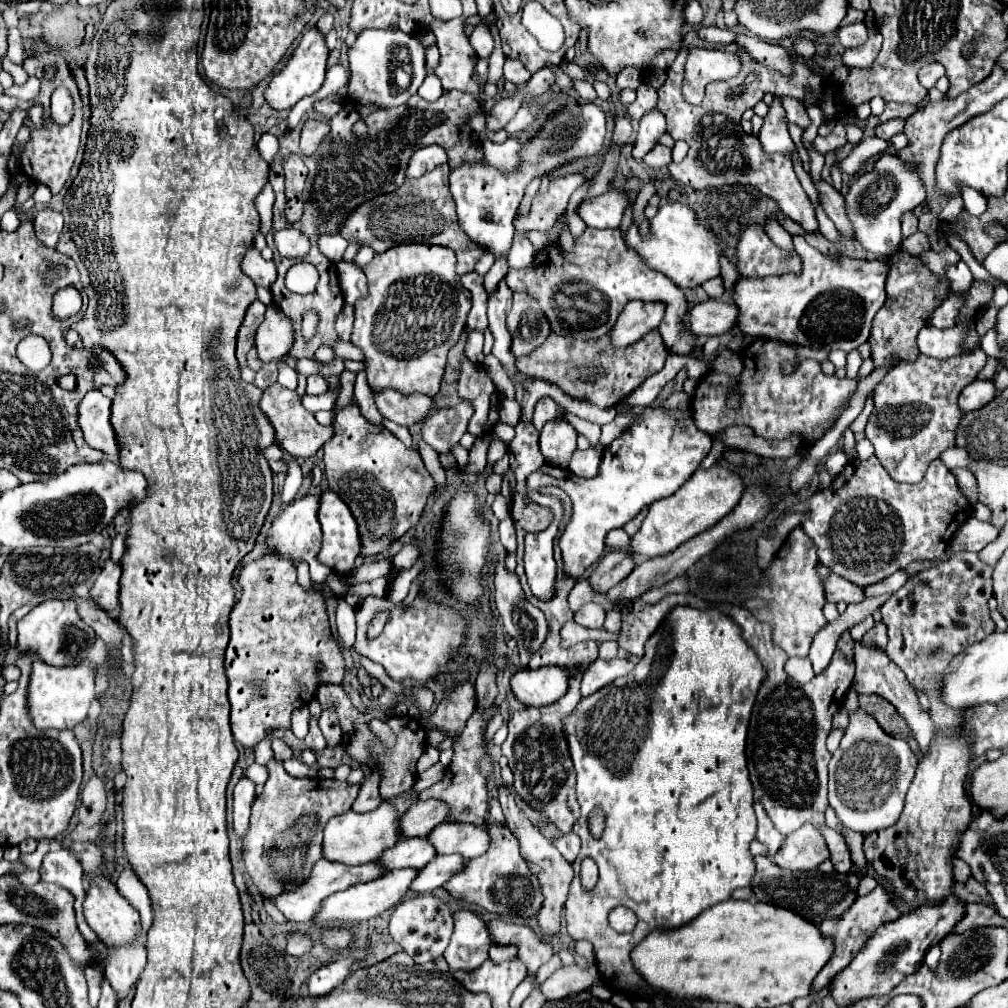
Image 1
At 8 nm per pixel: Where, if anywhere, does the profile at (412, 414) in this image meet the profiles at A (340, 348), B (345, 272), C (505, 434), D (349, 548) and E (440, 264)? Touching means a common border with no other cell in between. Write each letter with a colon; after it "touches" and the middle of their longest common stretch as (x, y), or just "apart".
A: apart
B: apart
C: apart
D: apart
E: touches (403, 394)

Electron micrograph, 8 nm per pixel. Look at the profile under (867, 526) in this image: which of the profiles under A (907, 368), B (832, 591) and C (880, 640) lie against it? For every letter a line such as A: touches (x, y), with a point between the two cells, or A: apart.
A: touches (898, 481)
B: touches (846, 579)
C: apart

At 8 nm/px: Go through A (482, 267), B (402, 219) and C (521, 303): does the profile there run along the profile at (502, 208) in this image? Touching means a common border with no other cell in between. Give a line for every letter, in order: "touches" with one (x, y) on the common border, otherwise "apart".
A: touches (491, 251)
B: touches (457, 216)
C: apart

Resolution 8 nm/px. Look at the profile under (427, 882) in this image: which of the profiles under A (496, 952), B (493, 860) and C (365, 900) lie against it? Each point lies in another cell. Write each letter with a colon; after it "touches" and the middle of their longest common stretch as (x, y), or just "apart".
A: apart
B: touches (456, 873)
C: touches (413, 882)

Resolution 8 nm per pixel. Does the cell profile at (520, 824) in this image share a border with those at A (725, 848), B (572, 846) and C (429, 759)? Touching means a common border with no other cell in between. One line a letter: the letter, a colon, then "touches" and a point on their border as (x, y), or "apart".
A: touches (567, 892)
B: touches (560, 853)
C: apart

